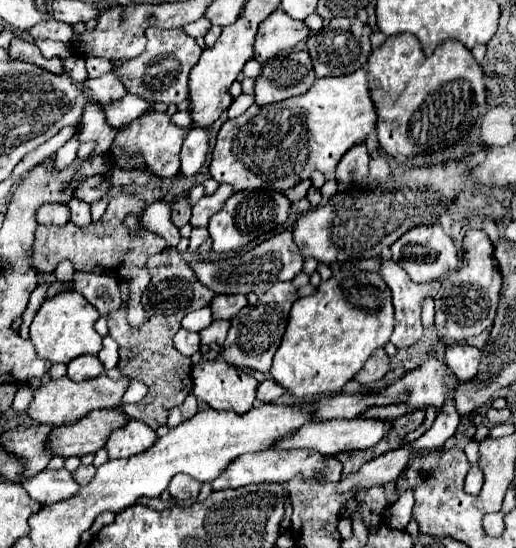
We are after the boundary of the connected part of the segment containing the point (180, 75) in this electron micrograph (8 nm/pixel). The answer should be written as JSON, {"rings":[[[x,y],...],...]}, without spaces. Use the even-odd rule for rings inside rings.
{"rings":[[[147,28],[147,46],[137,56],[127,60],[123,66],[117,68],[117,74],[121,76],[127,92],[143,98],[151,106],[155,104],[179,104],[189,94],[189,72],[197,64],[201,56],[201,48],[197,46],[195,38],[187,36],[181,28],[175,30],[159,30],[159,28]]]}

